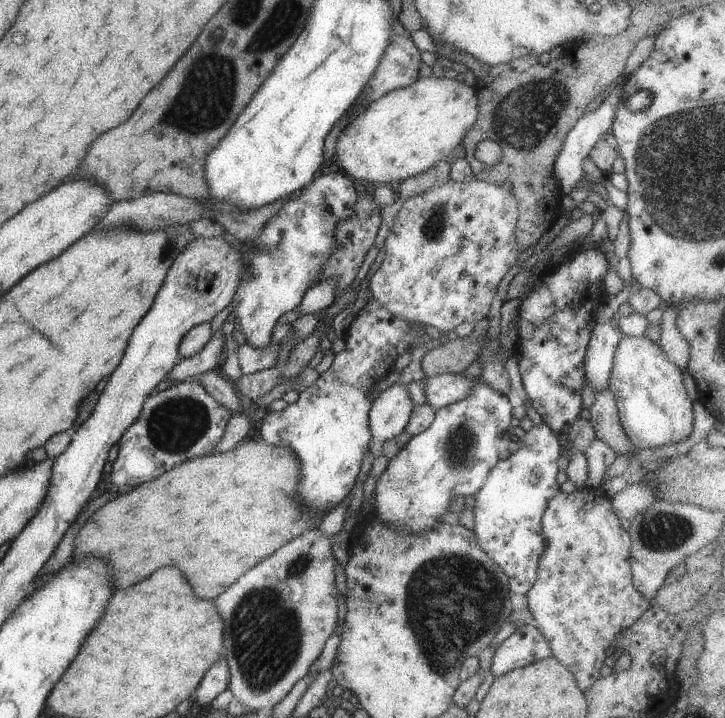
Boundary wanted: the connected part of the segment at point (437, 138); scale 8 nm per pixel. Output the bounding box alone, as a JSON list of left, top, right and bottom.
[336,75,479,186]

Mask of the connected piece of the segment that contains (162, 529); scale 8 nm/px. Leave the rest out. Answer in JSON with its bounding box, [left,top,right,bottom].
[73,439,313,599]

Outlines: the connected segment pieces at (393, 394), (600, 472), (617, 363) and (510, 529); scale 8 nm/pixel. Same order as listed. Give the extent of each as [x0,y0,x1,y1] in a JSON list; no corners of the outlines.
[[369,384,414,444],[585,438,617,488],[608,335,694,453],[472,420,561,595]]

